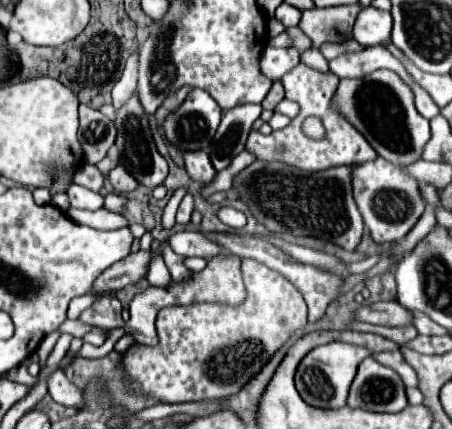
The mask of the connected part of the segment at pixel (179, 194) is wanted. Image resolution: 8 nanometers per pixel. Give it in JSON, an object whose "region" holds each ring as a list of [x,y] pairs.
{"region":[[[179,187],[179,189],[171,195],[167,207],[163,209],[163,221],[161,221],[163,227],[173,227],[173,225],[175,225],[175,213],[177,213],[177,207],[179,207],[181,199],[185,197],[185,193],[187,193],[187,189],[185,189],[185,187]]]}

